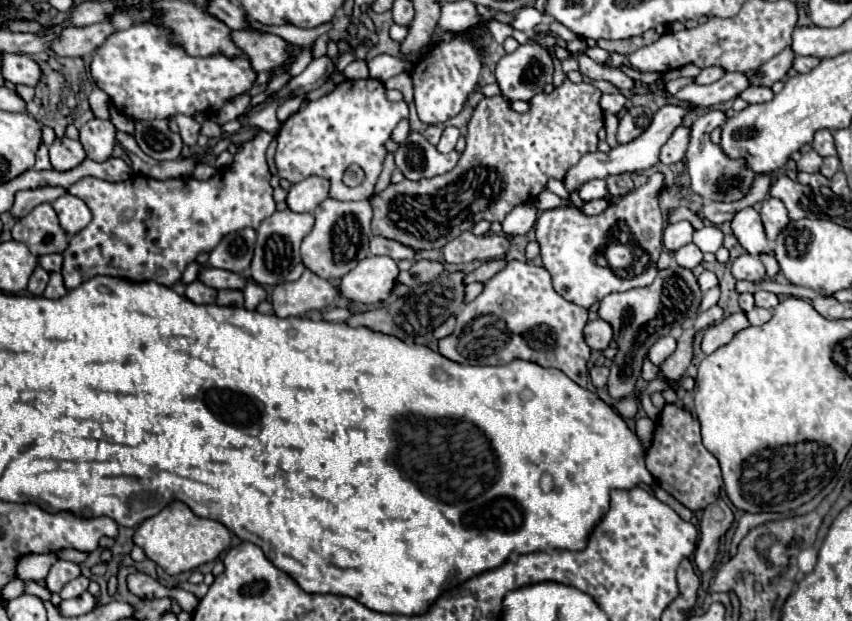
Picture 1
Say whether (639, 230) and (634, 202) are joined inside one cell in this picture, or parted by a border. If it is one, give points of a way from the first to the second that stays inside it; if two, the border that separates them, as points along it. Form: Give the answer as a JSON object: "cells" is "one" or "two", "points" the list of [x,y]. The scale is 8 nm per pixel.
{"cells":"one","points":[[632,224]]}

